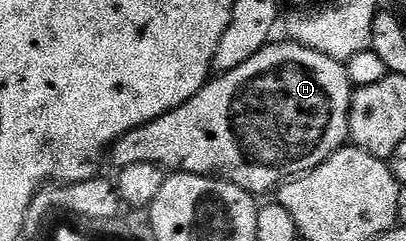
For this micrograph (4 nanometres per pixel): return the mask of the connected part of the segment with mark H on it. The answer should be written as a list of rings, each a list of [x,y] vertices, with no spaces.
[[[271,41],[248,64],[227,74],[211,77],[206,87],[192,100],[172,112],[136,128],[109,147],[108,158],[118,168],[132,164],[152,164],[167,172],[204,174],[221,178],[255,196],[277,191],[283,182],[314,170],[337,150],[347,145],[350,137],[350,105],[355,87],[350,84],[350,71],[343,63],[332,60],[298,42]]]

